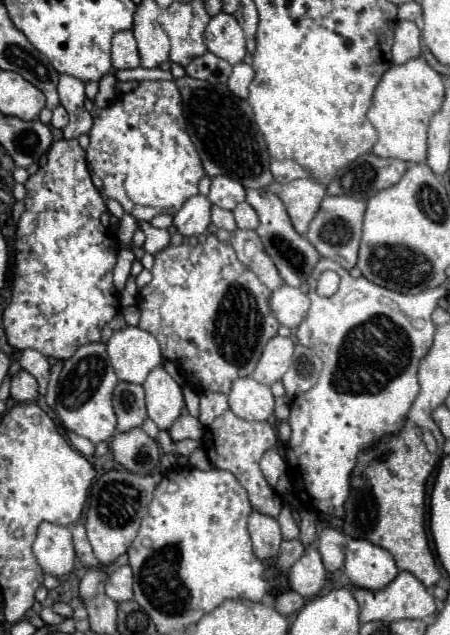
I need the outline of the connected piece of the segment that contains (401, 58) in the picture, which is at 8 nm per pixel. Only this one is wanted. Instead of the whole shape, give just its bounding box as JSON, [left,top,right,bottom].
[392,22,420,64]

